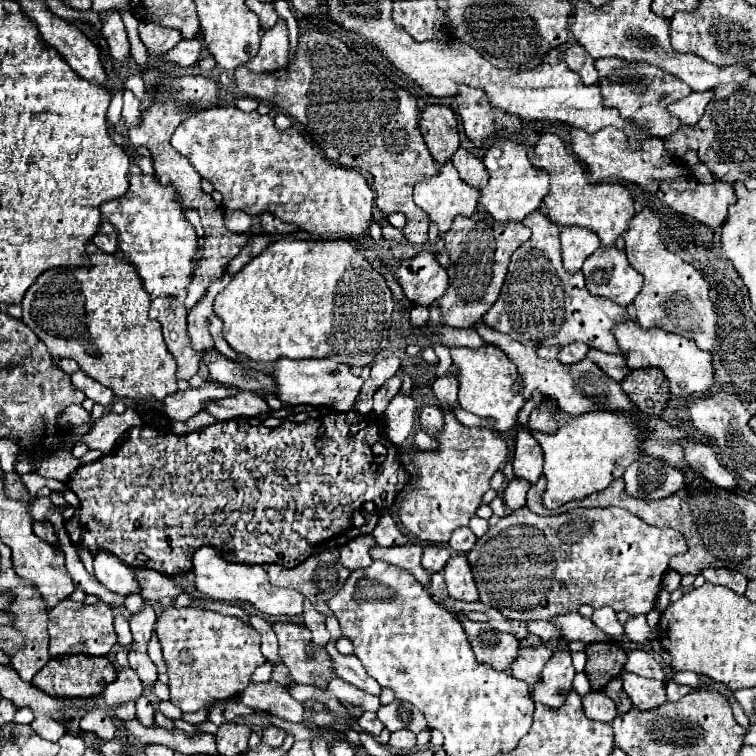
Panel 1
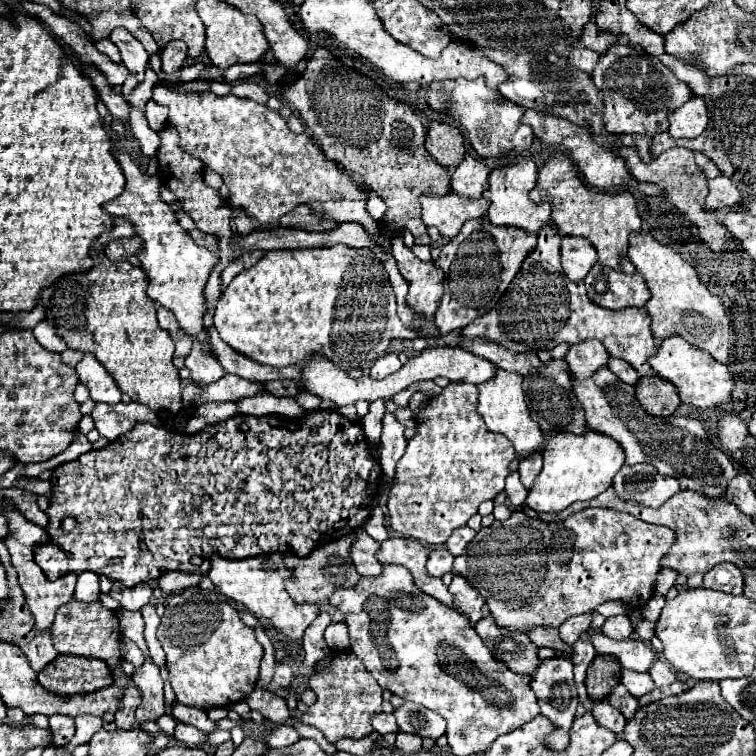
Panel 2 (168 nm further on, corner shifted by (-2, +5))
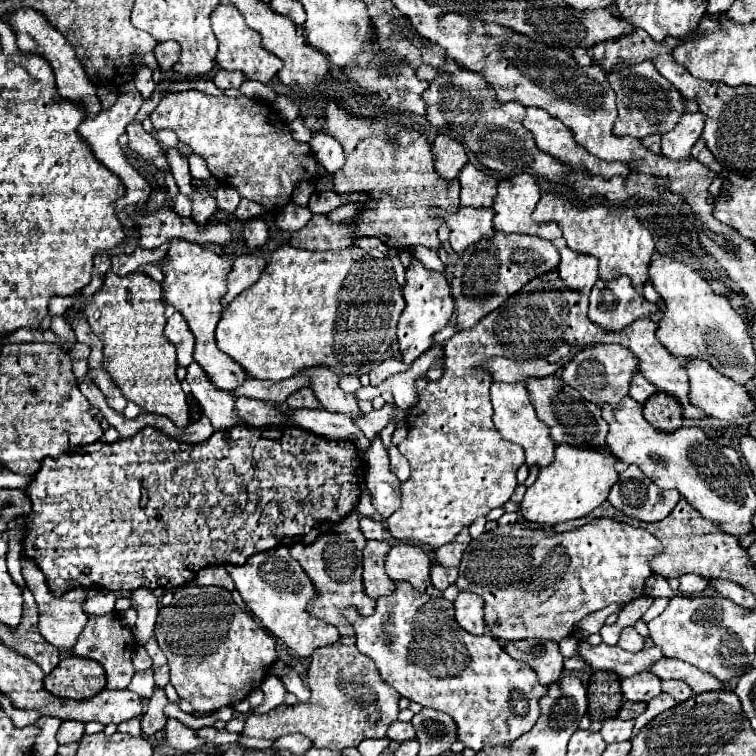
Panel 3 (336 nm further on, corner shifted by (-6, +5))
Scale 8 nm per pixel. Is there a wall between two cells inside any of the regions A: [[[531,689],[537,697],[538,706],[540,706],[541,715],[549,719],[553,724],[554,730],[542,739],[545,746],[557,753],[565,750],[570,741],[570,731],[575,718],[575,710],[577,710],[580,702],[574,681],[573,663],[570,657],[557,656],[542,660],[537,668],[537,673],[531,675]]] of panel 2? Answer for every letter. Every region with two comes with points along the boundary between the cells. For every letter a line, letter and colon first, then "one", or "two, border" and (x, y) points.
A: one

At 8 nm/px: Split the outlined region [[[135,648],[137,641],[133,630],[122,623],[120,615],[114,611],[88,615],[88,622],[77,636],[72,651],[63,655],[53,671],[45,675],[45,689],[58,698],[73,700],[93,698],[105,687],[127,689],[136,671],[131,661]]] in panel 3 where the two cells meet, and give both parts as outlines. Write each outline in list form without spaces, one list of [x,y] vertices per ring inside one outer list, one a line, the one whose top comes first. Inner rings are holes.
[[[114,611],[106,614],[88,615],[88,622],[84,629],[77,636],[75,645],[70,652],[74,656],[96,660],[104,668],[105,677],[107,677],[106,687],[111,690],[127,689],[131,679],[135,674],[132,658],[133,652],[137,648],[137,641],[133,630],[122,623],[122,617]]]
[[[63,655],[59,664],[49,675],[44,685],[48,692],[58,698],[85,700],[104,690],[107,684],[104,668],[96,660]]]

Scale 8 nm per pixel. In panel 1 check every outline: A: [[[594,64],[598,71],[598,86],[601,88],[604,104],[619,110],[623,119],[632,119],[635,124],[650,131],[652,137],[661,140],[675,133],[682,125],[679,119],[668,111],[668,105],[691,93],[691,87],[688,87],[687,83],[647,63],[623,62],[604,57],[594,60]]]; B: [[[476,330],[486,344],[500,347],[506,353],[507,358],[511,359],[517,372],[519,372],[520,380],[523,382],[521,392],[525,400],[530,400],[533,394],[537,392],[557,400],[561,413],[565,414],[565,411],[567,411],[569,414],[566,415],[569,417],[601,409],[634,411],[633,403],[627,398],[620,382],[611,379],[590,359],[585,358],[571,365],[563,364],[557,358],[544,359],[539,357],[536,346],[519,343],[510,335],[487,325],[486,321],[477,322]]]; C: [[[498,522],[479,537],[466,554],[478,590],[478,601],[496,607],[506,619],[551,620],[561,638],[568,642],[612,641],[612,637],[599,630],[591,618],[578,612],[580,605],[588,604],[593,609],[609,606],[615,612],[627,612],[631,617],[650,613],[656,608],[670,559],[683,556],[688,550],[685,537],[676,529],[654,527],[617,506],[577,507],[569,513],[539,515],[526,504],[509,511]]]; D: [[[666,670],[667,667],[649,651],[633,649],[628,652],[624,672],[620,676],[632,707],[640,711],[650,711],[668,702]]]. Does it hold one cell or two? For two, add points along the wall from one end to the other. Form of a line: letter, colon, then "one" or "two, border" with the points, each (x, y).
A: one
B: one
C: two, border (577, 611), (570, 610), (557, 614), (550, 619)
D: two, border (624, 672), (634, 672), (640, 676), (664, 680)

